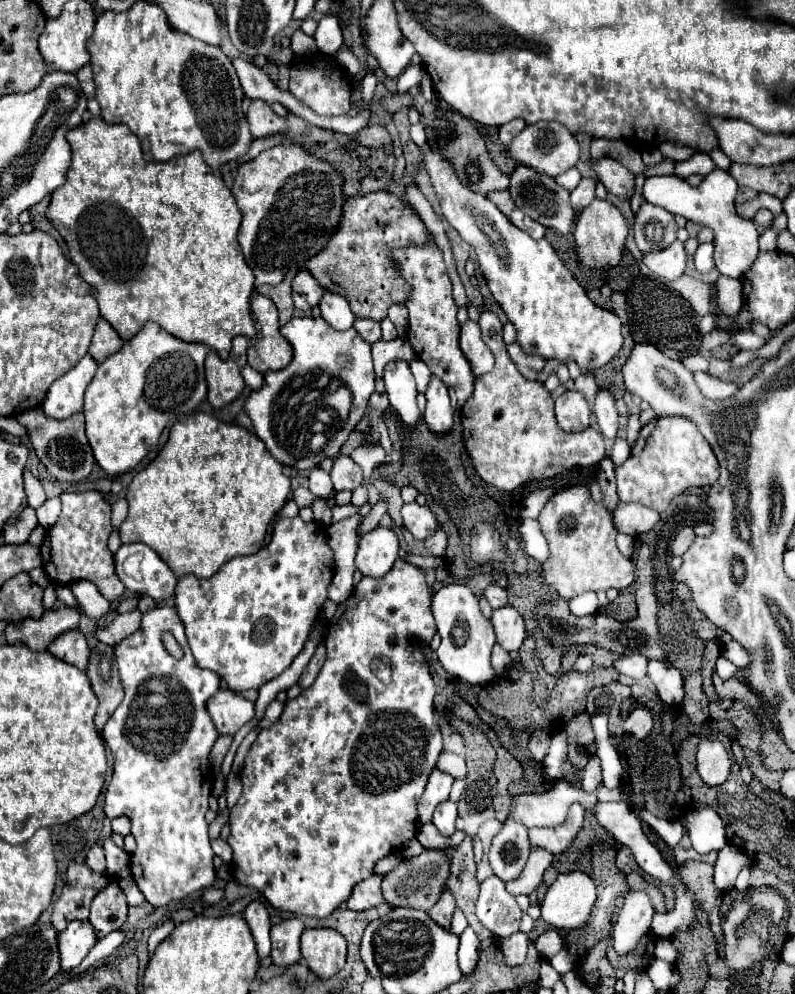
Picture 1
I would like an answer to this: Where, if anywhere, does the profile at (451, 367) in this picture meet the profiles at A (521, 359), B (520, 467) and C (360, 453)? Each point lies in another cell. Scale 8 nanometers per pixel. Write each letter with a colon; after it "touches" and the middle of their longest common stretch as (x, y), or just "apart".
A: apart
B: touches (471, 392)
C: apart

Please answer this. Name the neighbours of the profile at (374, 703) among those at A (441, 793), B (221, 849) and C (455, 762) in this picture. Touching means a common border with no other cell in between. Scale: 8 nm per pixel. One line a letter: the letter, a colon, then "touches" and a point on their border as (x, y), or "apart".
A: touches (421, 796)
B: touches (231, 851)
C: touches (437, 759)

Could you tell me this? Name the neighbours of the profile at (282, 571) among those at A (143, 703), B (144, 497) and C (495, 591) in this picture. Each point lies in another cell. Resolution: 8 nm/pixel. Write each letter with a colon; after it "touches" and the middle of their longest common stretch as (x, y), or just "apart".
A: touches (190, 647)
B: touches (220, 567)
C: apart

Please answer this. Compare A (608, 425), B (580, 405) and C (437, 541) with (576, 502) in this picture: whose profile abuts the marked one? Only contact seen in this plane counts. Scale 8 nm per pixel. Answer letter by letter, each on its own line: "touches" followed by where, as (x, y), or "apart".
A: apart
B: apart
C: apart

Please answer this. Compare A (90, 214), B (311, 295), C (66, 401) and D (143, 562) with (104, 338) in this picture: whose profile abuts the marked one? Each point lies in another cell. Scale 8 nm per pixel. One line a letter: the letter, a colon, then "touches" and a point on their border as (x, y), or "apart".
A: touches (113, 327)
B: apart
C: touches (92, 357)
D: apart

